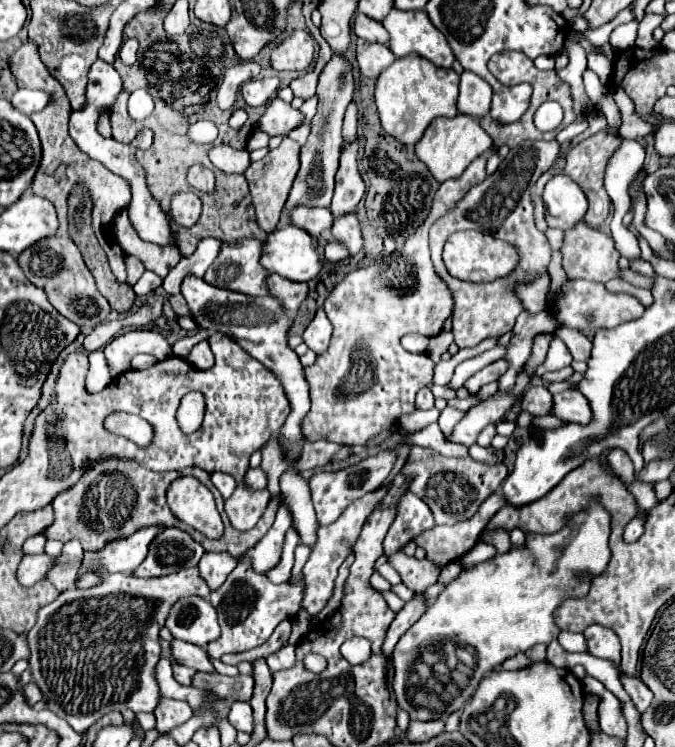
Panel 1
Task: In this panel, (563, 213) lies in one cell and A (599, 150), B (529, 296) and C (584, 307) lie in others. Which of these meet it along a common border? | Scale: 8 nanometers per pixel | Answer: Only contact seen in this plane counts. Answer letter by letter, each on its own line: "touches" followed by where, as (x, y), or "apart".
A: touches (580, 189)
B: apart
C: apart

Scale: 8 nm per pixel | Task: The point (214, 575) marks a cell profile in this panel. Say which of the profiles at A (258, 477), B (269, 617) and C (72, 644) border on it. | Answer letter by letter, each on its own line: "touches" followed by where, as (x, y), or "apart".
A: apart
B: touches (227, 577)
C: touches (204, 579)

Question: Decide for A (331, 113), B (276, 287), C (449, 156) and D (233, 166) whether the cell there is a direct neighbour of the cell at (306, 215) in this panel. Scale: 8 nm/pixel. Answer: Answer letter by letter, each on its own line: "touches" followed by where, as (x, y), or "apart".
A: touches (307, 206)
B: apart
C: apart
D: apart

